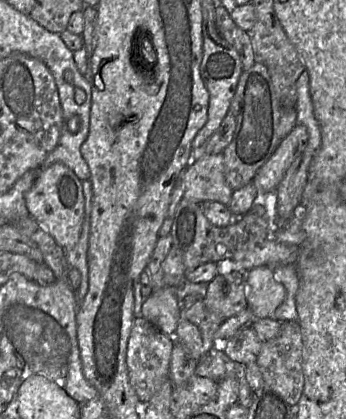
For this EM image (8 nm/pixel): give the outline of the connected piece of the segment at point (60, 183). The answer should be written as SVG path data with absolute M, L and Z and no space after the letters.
M54 163L40 171L33 186L25 195L29 215L63 249L70 250L78 242L84 221L85 199L82 181L62 163Z

